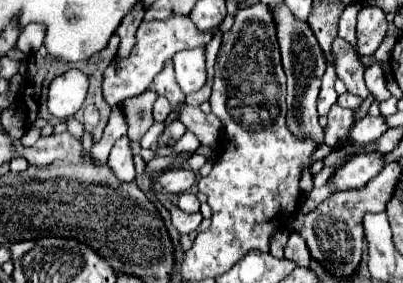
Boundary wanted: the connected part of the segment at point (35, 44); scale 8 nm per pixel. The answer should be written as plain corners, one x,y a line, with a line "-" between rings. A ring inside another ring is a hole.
29,23
27,27
23,27
17,47
23,53
35,53
45,41
45,27
41,23

